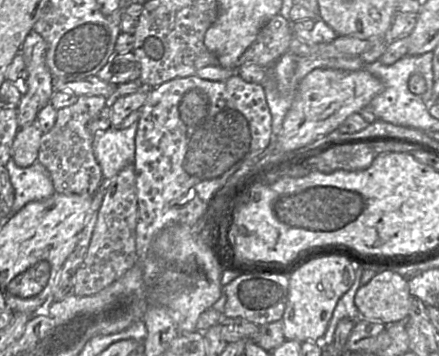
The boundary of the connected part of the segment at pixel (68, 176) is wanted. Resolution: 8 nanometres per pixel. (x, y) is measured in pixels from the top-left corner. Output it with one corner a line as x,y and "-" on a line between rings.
81,95
74,104
57,110
54,126
49,132
42,134
37,161
48,170
55,193
93,196
101,184
103,180
102,170
93,152
94,135
89,132
88,123
108,104
108,102
109,101
103,96

